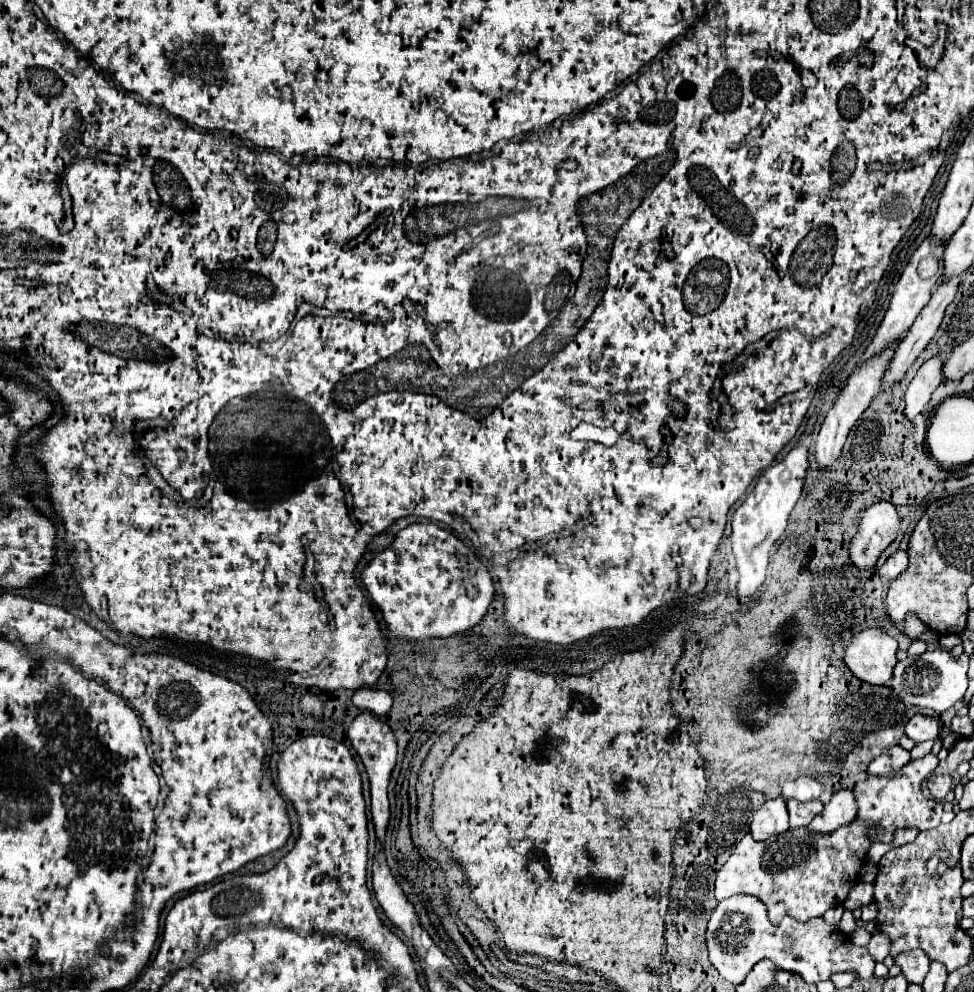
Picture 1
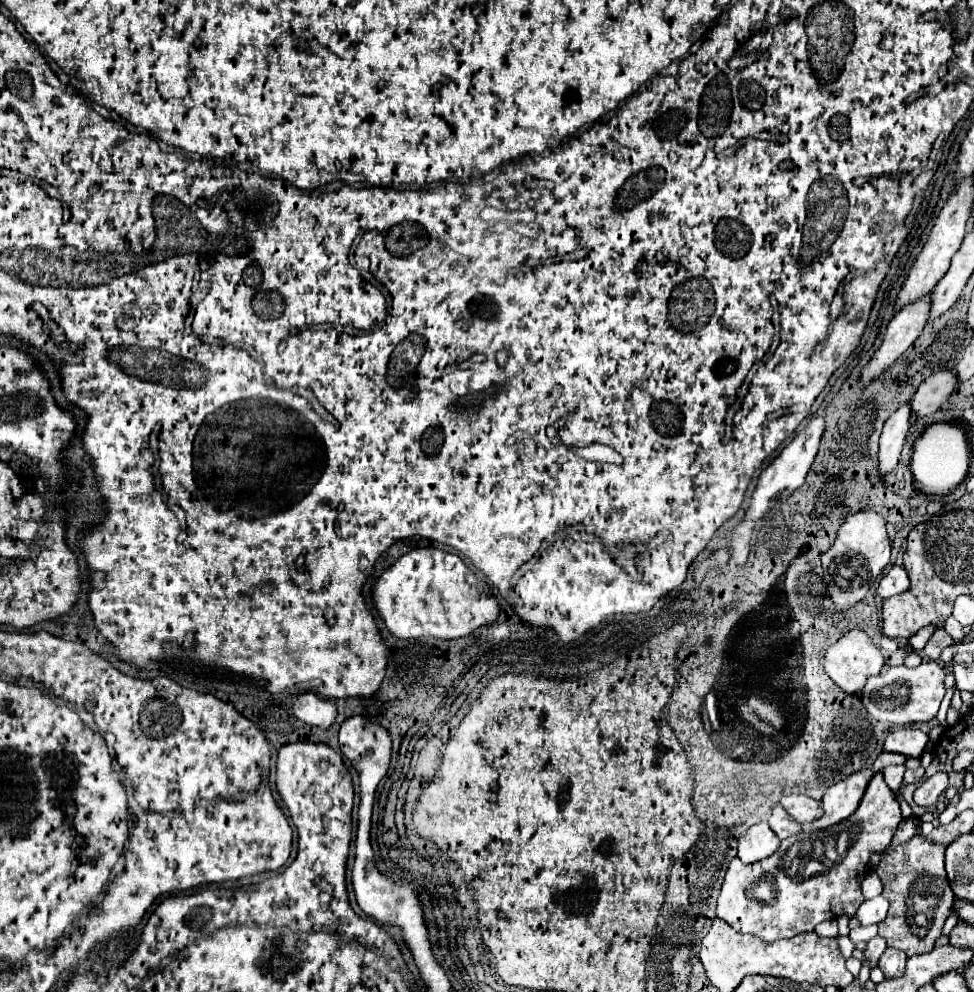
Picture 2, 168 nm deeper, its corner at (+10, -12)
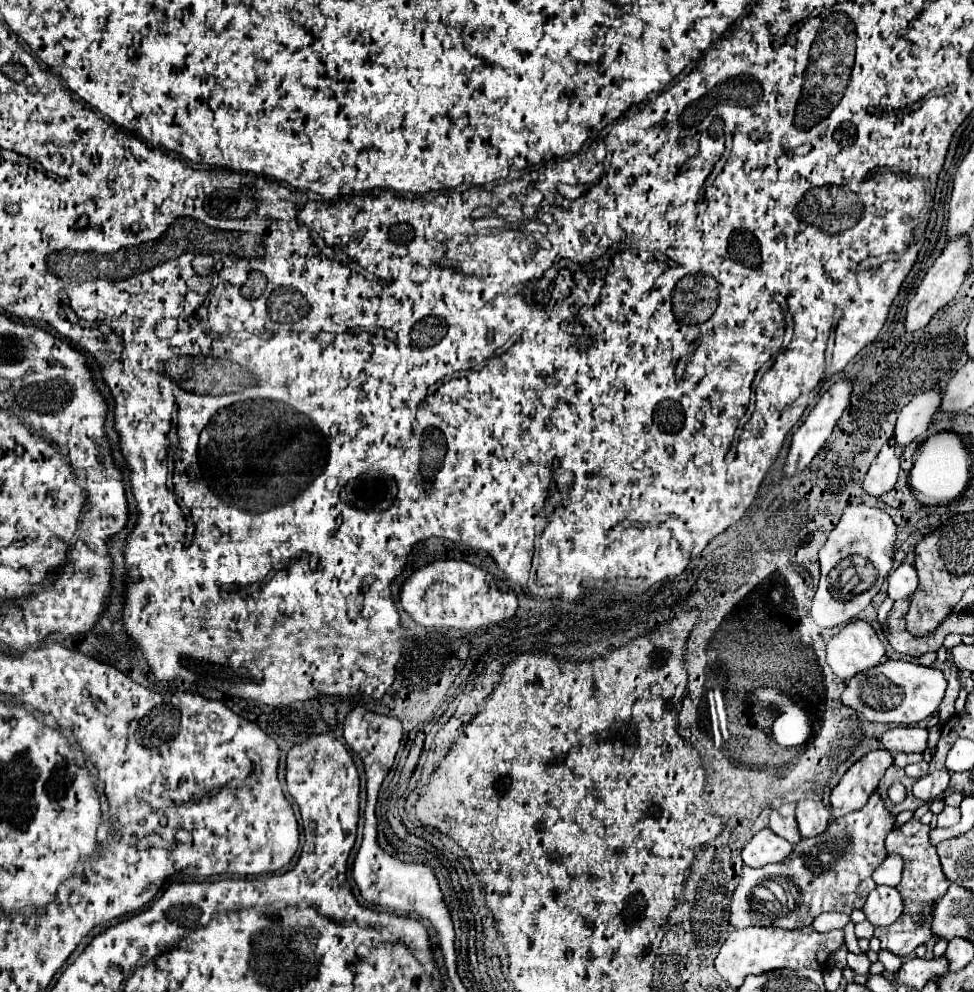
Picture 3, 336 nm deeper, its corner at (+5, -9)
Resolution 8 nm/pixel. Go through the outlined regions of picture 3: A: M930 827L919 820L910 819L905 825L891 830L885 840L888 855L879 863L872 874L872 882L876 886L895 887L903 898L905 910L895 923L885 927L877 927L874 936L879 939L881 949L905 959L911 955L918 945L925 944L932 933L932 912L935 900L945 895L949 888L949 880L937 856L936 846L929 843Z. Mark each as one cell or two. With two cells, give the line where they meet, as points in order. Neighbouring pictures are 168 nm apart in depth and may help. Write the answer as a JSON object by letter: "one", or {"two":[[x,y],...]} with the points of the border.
{"A":{"two":[[888,854],[891,852],[897,853],[903,861],[900,881],[896,887]]}}

